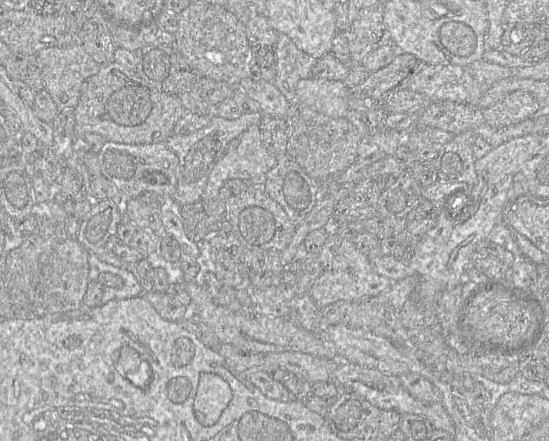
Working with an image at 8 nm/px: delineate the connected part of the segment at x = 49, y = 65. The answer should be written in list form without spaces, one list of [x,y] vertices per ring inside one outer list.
[[[81,44],[48,47],[40,50],[36,56],[40,64],[44,89],[55,102],[58,110],[75,109],[83,82],[99,71],[100,64],[86,52]]]

